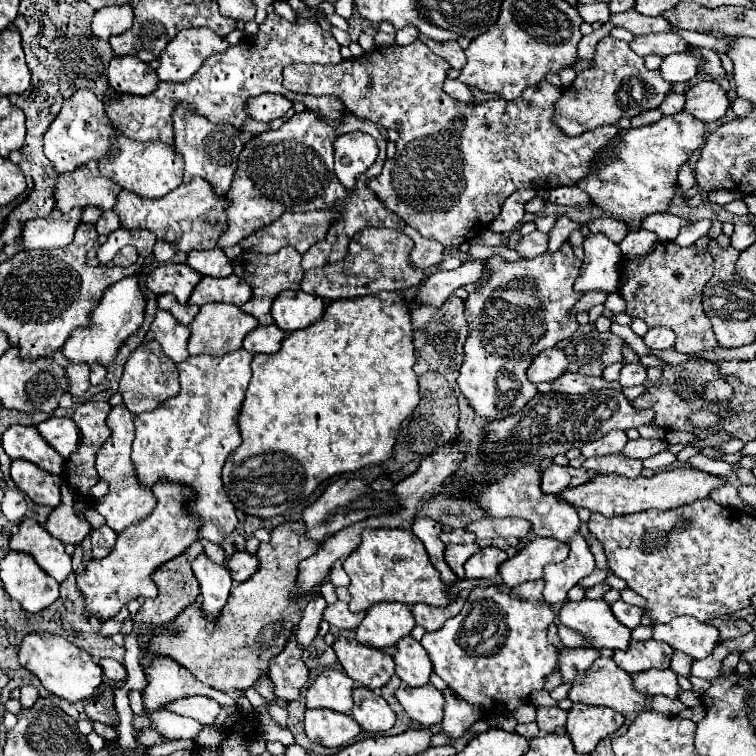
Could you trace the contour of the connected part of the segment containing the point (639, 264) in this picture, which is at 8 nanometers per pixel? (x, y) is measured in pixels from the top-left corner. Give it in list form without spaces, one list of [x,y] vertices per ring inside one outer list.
[[[658,242],[656,248],[642,260],[624,260],[622,268],[622,288],[620,294],[624,296],[626,312],[630,316],[638,316],[648,322],[648,326],[670,326],[678,338],[676,338],[676,350],[684,354],[700,354],[700,352],[712,352],[720,344],[712,332],[712,324],[708,316],[702,310],[702,288],[706,282],[712,278],[714,262],[710,254],[706,252],[704,256],[696,256],[694,248],[680,248],[676,242]]]

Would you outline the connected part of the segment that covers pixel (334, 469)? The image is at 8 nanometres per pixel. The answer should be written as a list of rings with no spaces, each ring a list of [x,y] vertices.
[[[378,292],[372,296],[360,296],[360,298],[342,298],[328,304],[328,310],[324,316],[314,322],[310,328],[304,328],[302,332],[290,332],[282,348],[276,354],[254,354],[252,356],[252,380],[246,388],[246,398],[240,408],[238,426],[242,434],[242,444],[226,458],[226,464],[222,468],[222,482],[226,496],[234,504],[236,510],[242,514],[252,514],[258,518],[274,518],[282,516],[288,510],[306,504],[308,498],[314,494],[314,490],[326,482],[328,478],[344,472],[356,472],[360,468],[366,468],[370,464],[380,464],[392,456],[392,448],[398,438],[400,422],[418,406],[418,378],[412,370],[416,358],[414,358],[414,346],[412,346],[412,324],[410,324],[410,310],[404,302],[404,298],[396,292]]]

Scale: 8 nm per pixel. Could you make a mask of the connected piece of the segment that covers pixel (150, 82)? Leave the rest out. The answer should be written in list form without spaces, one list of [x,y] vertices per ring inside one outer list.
[[[114,56],[106,74],[112,90],[134,96],[148,96],[160,82],[150,64],[138,60],[138,56]]]

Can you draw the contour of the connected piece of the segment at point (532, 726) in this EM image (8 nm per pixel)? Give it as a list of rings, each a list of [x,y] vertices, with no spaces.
[[[530,722],[530,724],[518,724],[514,732],[516,732],[516,734],[520,734],[520,736],[524,736],[526,740],[532,740],[532,738],[536,738],[536,736],[540,734],[540,730],[538,730],[538,724],[536,724],[536,722]]]

